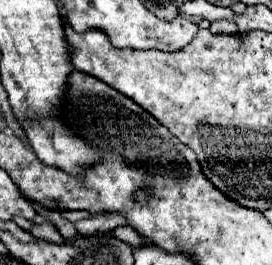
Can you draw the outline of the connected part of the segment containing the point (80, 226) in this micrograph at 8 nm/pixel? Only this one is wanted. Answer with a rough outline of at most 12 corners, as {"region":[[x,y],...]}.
{"region":[[96,214],[76,222],[80,236],[112,232],[126,226],[122,214]]}

